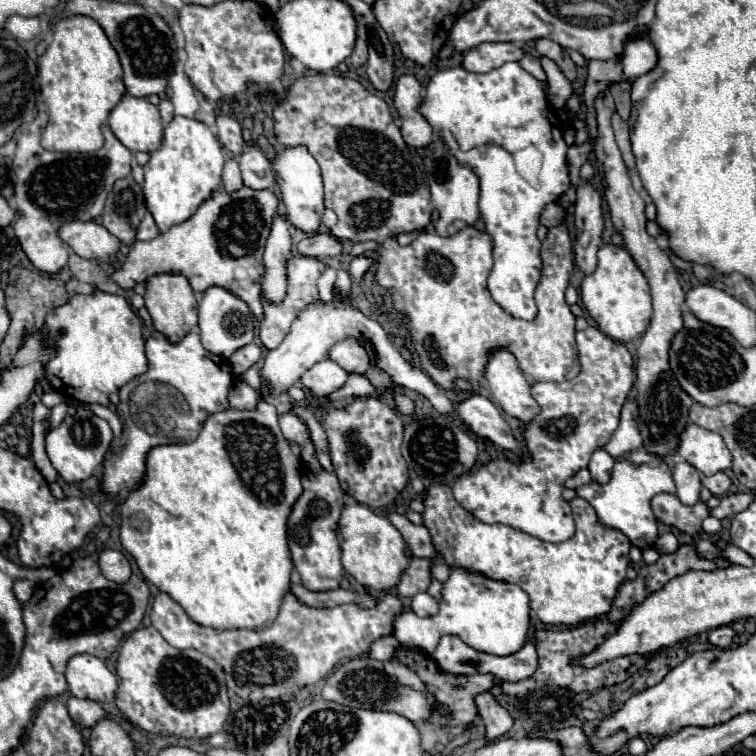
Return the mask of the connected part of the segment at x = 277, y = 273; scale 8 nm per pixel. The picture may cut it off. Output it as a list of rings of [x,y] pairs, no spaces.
[[[276,216],[272,224],[270,238],[264,250],[264,278],[262,278],[262,296],[268,304],[280,304],[286,296],[286,262],[290,258],[292,240],[284,218]]]

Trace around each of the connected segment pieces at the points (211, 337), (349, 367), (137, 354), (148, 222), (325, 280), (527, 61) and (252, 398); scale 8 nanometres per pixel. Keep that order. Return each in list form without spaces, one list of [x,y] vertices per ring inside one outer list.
[[[210,286],[208,290],[202,292],[198,304],[198,326],[200,326],[200,338],[204,348],[224,358],[228,358],[238,348],[254,340],[254,318],[248,304],[244,304],[244,300],[240,300],[236,294],[220,286]]]
[[[346,338],[334,344],[330,348],[330,358],[336,360],[346,372],[356,372],[356,374],[364,374],[372,366],[366,348],[354,338]]]
[[[92,290],[90,294],[74,294],[66,304],[54,308],[46,316],[48,346],[56,348],[56,356],[48,360],[46,374],[54,374],[68,388],[76,390],[76,398],[86,404],[104,404],[108,406],[108,394],[124,386],[128,380],[144,374],[148,370],[148,360],[144,354],[144,336],[142,320],[132,310],[124,296],[116,296],[104,290]]]
[[[148,212],[148,214],[144,216],[144,220],[140,222],[140,226],[138,226],[136,238],[138,238],[138,240],[152,240],[152,238],[156,238],[158,234],[160,234],[160,228],[156,228],[156,224],[154,224],[154,220],[152,220],[152,214]]]
[[[326,268],[326,272],[320,276],[318,280],[319,299],[325,302],[330,302],[333,298],[332,286],[336,280],[336,268]]]
[[[524,52],[524,56],[522,56],[522,60],[520,60],[520,66],[526,70],[526,72],[530,72],[532,76],[538,76],[538,80],[542,80],[546,82],[546,86],[544,86],[544,91],[546,95],[548,93],[548,82],[546,78],[546,74],[544,74],[544,70],[542,70],[542,66],[540,66],[540,62],[538,62],[538,58],[534,58],[530,52]]]
[[[238,380],[232,386],[232,392],[228,394],[230,408],[254,408],[258,400],[260,400],[260,394],[254,392],[254,388],[250,388],[248,384],[244,384],[242,380]]]

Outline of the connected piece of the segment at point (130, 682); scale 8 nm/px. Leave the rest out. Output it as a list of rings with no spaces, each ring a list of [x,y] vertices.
[[[152,626],[126,636],[116,672],[120,676],[116,704],[130,722],[146,732],[200,740],[216,734],[228,718],[230,700],[220,664],[202,652],[172,648]]]

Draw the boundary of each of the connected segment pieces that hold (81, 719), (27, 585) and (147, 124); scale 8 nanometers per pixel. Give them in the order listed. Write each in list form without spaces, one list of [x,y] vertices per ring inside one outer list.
[[[76,696],[68,698],[68,712],[78,726],[88,726],[88,728],[92,728],[98,720],[106,716],[102,704],[96,704],[96,700],[80,700]]]
[[[24,578],[14,582],[14,594],[20,602],[28,602],[32,598],[32,592],[34,592],[34,582],[24,580]]]
[[[124,96],[112,108],[108,124],[114,136],[132,152],[152,154],[162,142],[162,118],[154,104],[146,98]]]

